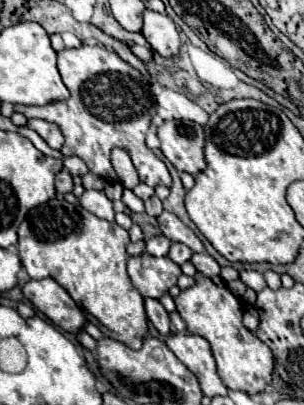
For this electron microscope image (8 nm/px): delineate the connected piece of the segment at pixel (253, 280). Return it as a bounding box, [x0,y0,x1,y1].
[241,271,267,291]

